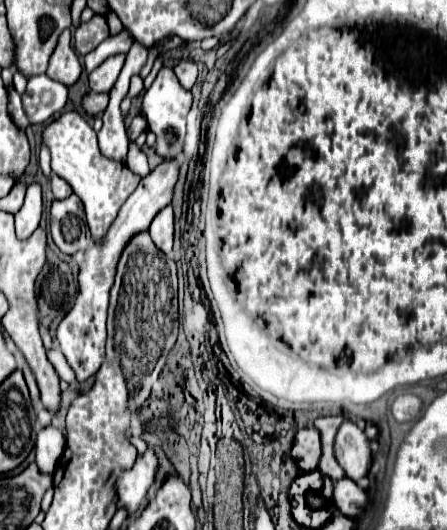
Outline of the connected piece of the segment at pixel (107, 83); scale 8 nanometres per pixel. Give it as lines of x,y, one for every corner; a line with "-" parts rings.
113,55
113,57
105,59
95,71
89,73
89,87
97,93
111,89
119,77
123,61
125,61
125,55

